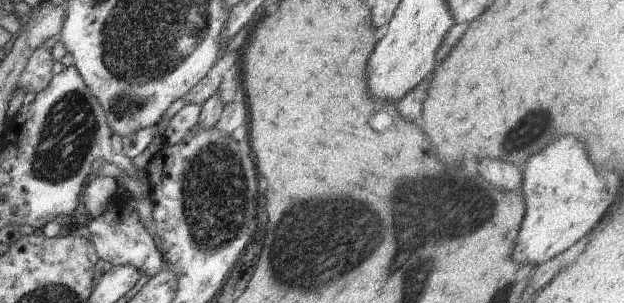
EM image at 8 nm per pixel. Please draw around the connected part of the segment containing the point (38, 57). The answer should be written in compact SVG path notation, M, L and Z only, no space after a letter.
M39 47L34 50L21 73L18 88L27 90L27 93L32 91L36 94L45 90L53 78L53 63L50 48Z

